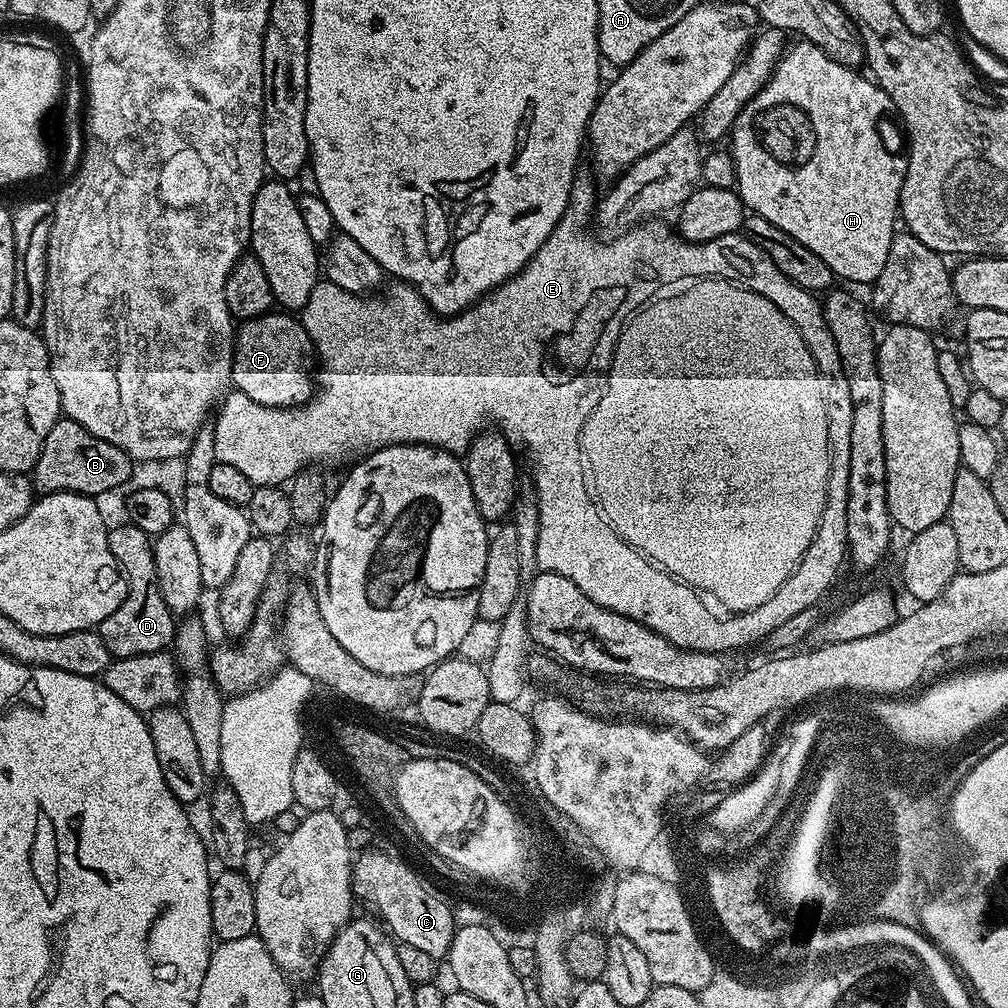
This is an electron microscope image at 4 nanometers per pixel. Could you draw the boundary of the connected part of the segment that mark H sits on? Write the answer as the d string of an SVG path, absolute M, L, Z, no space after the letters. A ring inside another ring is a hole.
M801 39L800 44L796 44L787 49L781 56L776 68L772 71L772 76L758 90L758 94L742 110L742 114L736 120L736 125L730 133L730 151L732 161L736 166L736 188L740 193L740 198L744 202L745 209L749 213L766 218L766 222L774 222L774 226L779 226L781 230L786 230L786 234L798 238L802 246L814 250L826 266L830 266L833 277L849 280L852 284L871 285L882 274L882 266L886 266L886 258L890 254L890 246L898 229L898 213L900 210L900 191L906 178L908 169L907 159L896 152L891 152L884 145L884 140L880 137L880 119L884 116L884 111L889 111L890 101L888 95L881 90L880 85L867 75L859 76L856 68L848 68L842 62L834 62L818 46L814 46L809 40Z

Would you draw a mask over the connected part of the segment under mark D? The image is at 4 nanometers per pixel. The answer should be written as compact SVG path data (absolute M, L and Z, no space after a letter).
M113 523L108 530L108 541L110 554L114 554L120 564L120 571L128 581L128 593L122 606L118 606L118 610L114 610L114 614L110 614L110 618L100 624L98 631L102 642L106 642L106 646L116 658L165 651L175 641L177 621L166 606L162 590L158 586L152 553L153 537L145 534L134 523Z

